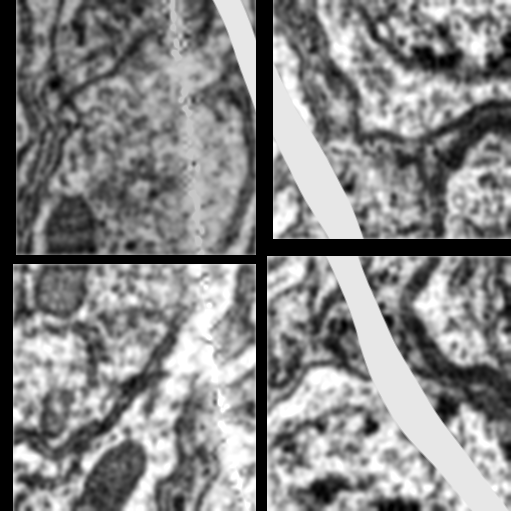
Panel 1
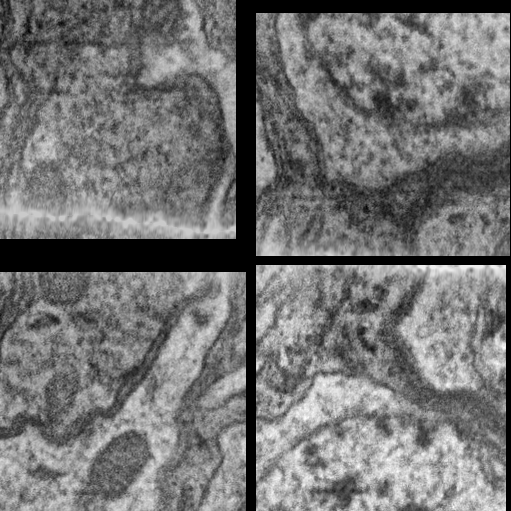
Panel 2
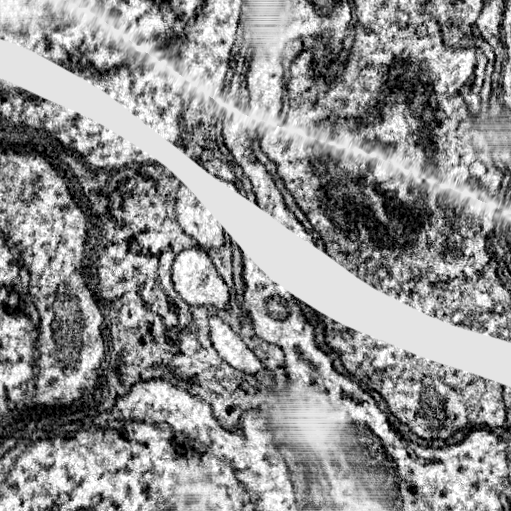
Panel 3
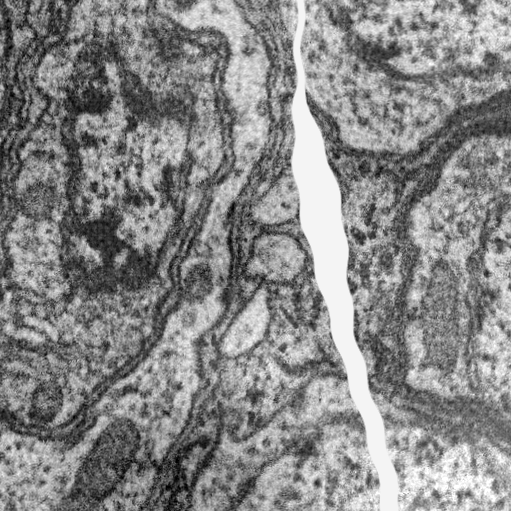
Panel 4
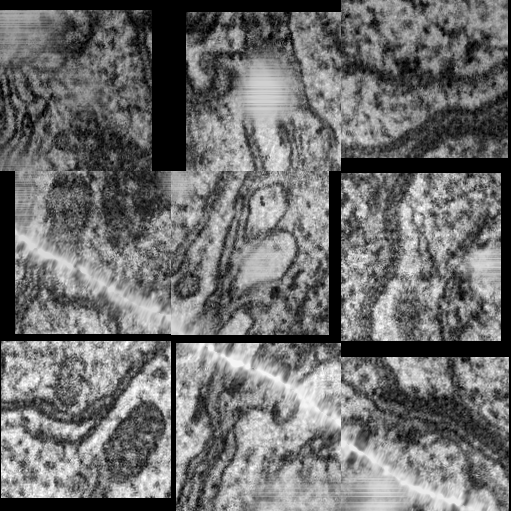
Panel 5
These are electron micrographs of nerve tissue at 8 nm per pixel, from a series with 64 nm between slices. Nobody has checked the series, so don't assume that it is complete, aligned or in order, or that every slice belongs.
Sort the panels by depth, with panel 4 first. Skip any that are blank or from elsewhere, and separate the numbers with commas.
4, 3, 5, 1, 2

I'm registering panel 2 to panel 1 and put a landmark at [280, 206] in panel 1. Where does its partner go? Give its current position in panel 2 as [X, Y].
[269, 235]

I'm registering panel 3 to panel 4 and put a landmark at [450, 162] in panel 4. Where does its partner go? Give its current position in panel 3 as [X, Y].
[57, 171]

